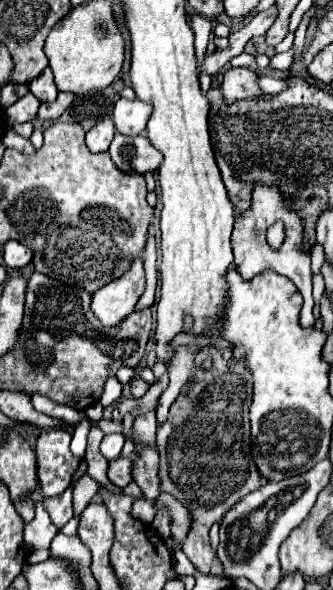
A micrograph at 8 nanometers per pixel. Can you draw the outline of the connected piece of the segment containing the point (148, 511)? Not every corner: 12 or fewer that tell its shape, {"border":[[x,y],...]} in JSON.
{"border":[[144,498],[136,500],[132,515],[146,525],[157,510]]}

